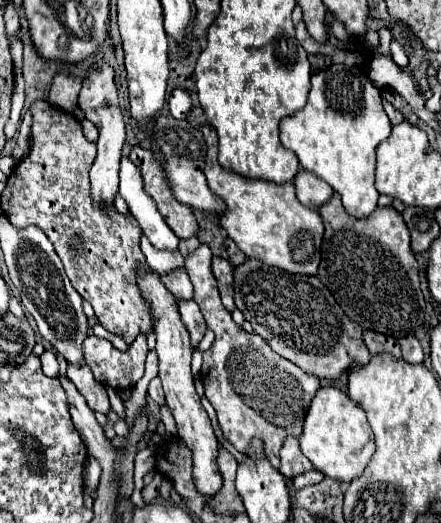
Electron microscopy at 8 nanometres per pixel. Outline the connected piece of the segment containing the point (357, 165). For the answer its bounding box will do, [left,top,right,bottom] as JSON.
[281,65,391,219]

